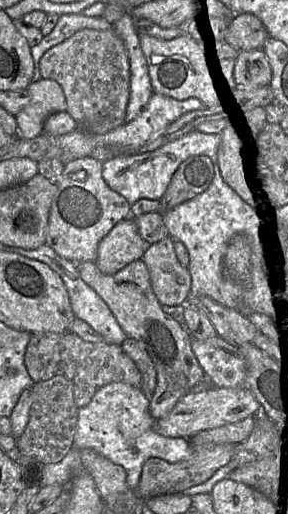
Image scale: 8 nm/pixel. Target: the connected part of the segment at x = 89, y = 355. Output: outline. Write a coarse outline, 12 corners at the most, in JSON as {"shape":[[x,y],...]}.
{"shape":[[70,331],[31,334],[35,384],[71,381],[78,408],[109,383],[141,385],[119,345]]}

